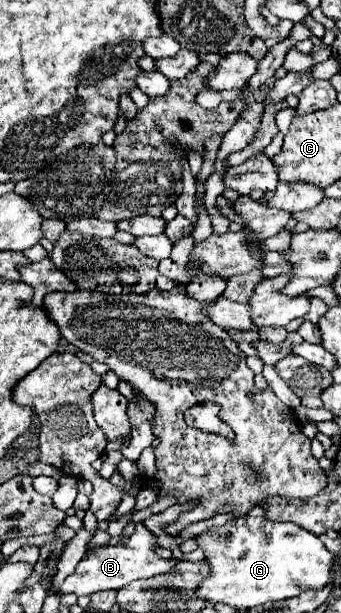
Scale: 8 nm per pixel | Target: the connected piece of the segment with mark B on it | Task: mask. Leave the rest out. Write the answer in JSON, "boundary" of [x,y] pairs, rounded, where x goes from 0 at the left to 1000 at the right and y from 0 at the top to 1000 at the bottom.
{"boundary":[[[396,853],[396,866],[378,876],[372,889],[320,886],[308,892],[290,892],[273,905],[232,915],[220,935],[208,935],[185,948],[185,954],[167,961],[167,967],[220,967],[226,974],[232,971],[273,971],[273,967],[302,964],[302,961],[355,961],[355,958],[390,951],[402,945],[437,945],[437,941],[507,931],[519,922],[519,912],[513,909],[496,909],[496,912],[466,909],[455,902],[460,892],[466,892],[460,876],[419,853]]]}

